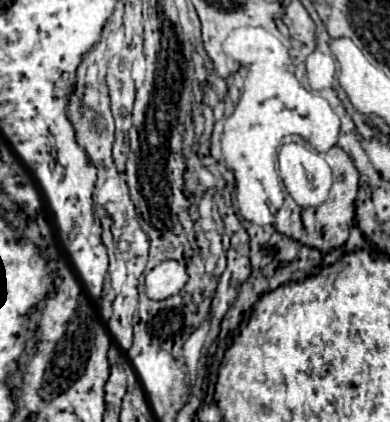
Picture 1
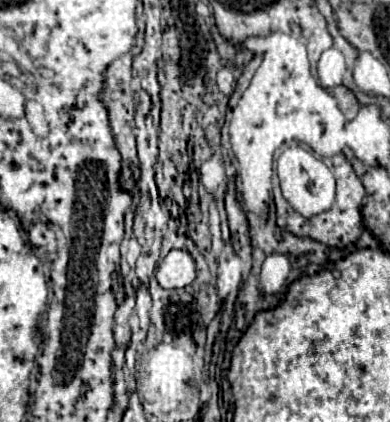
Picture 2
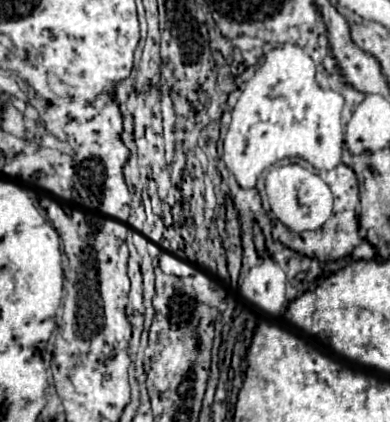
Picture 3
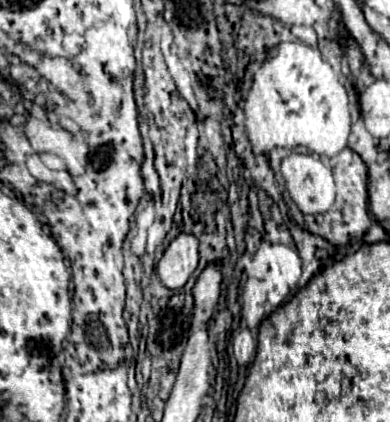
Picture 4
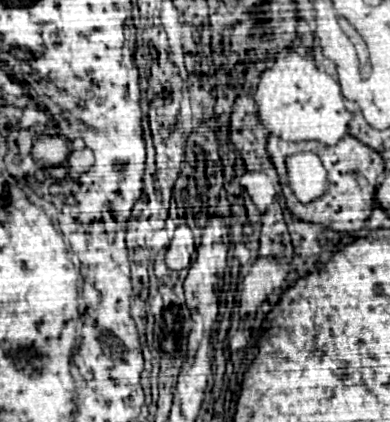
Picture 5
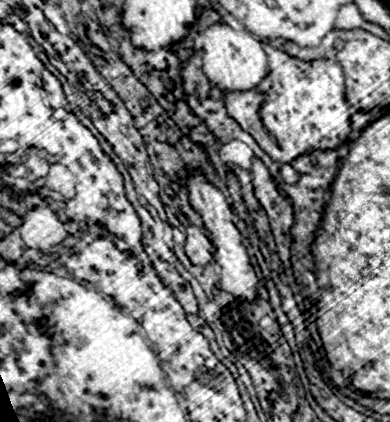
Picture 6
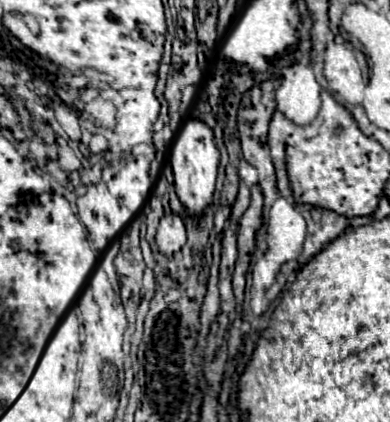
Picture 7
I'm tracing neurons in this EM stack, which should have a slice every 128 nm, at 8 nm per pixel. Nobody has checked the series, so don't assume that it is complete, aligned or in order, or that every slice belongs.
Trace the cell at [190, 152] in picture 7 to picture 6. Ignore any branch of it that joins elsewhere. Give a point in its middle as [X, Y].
[238, 276]

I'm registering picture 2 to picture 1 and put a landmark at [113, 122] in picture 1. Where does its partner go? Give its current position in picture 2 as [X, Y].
[127, 109]

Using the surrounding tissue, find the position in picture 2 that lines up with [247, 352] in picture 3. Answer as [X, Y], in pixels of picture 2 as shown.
[238, 368]

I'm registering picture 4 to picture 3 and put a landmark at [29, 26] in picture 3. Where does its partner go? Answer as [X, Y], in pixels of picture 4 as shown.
[34, 16]

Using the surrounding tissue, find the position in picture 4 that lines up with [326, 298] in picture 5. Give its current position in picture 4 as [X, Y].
[323, 304]

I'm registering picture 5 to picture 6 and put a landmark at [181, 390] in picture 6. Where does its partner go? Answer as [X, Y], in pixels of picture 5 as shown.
[95, 360]

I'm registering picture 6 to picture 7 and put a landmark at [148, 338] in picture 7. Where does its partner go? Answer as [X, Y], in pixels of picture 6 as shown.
[236, 334]

